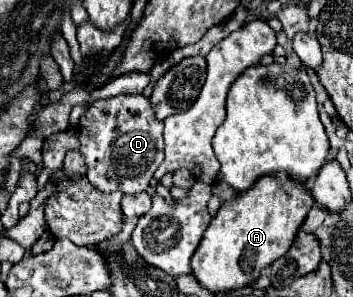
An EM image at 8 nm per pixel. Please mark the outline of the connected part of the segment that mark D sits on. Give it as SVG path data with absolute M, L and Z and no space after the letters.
M122 94L94 102L80 120L80 152L86 158L86 178L102 192L144 192L164 158L162 122L156 120L150 100L142 94Z

